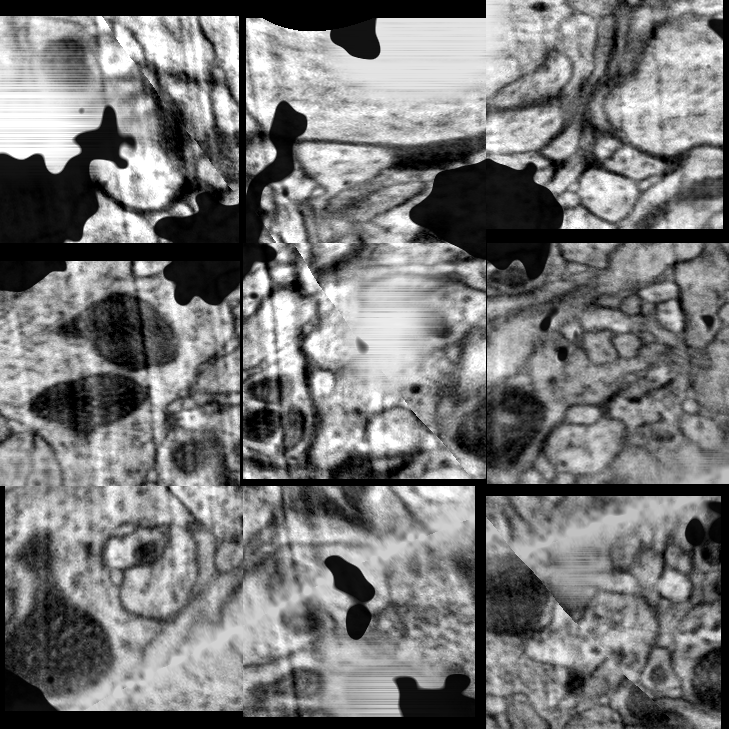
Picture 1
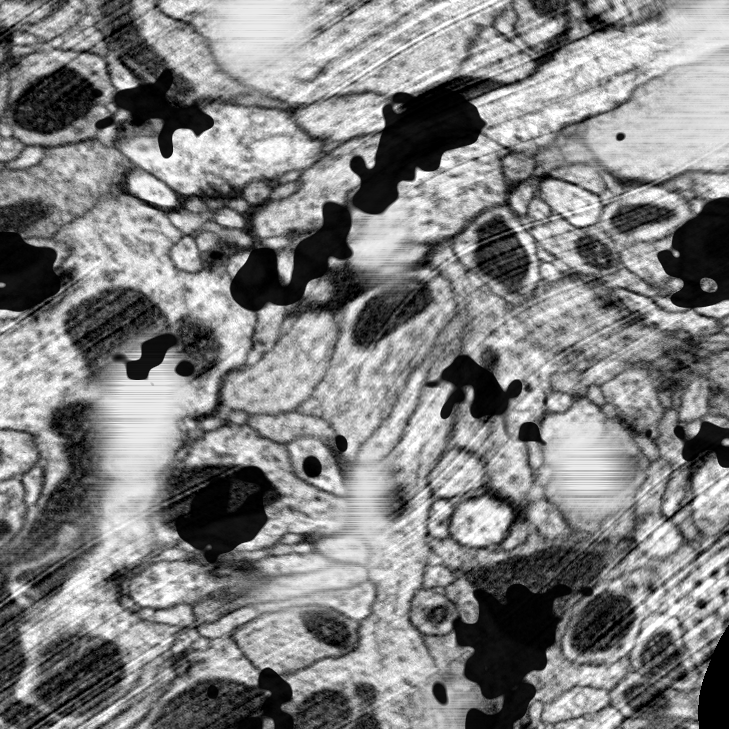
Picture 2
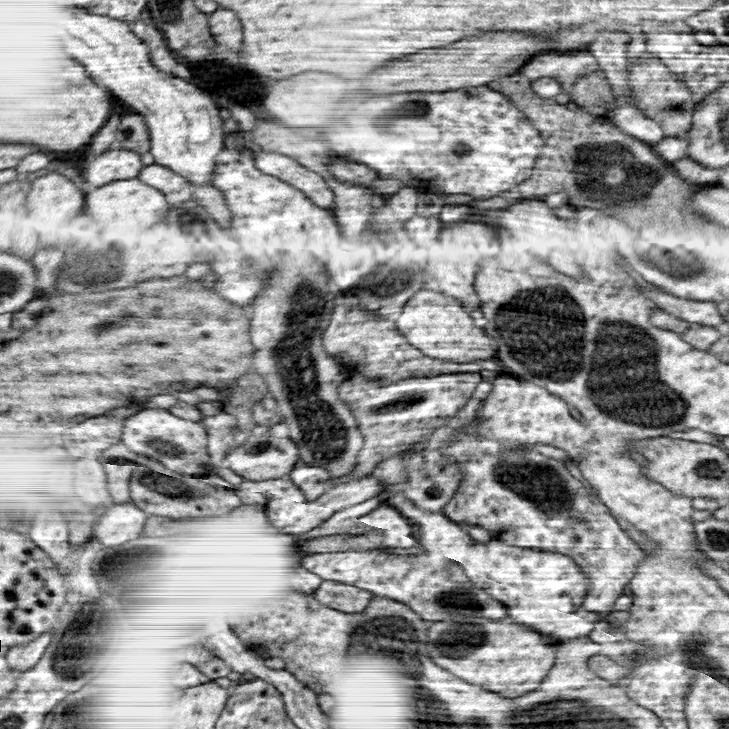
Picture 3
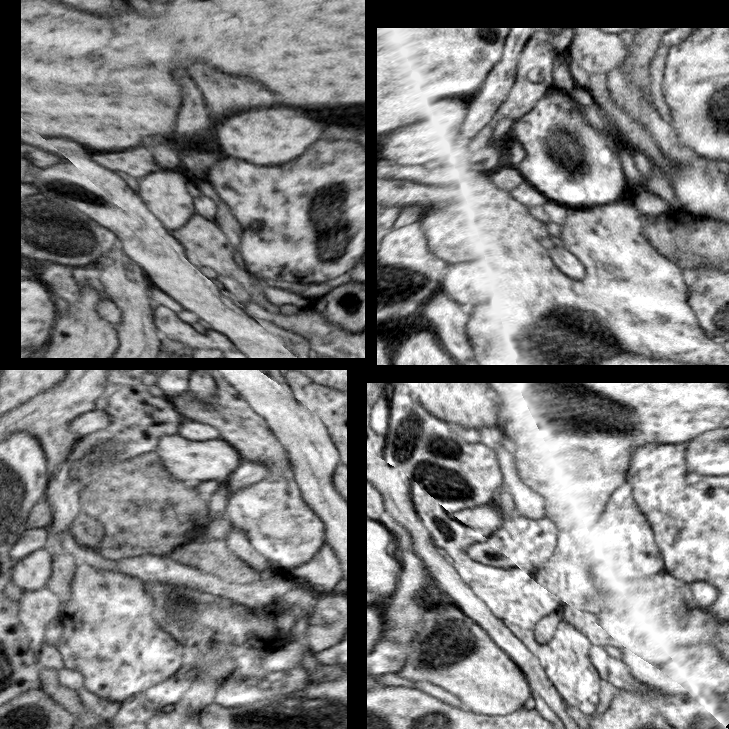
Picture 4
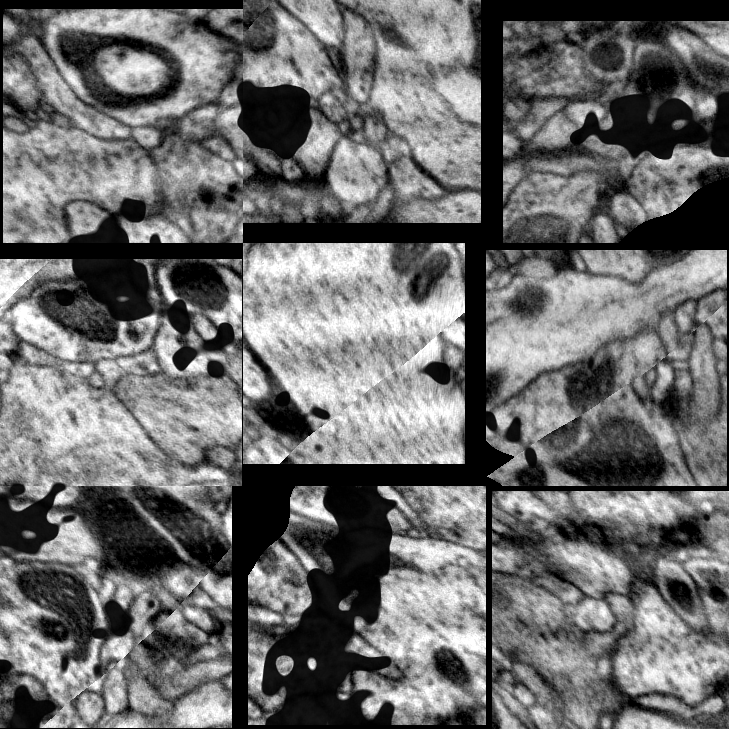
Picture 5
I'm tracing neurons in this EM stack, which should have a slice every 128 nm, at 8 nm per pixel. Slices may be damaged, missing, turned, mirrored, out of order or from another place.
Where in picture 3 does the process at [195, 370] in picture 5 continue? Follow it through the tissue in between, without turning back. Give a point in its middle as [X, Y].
[162, 425]

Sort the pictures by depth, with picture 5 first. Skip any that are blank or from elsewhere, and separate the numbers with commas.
5, 4, 1, 2, 3

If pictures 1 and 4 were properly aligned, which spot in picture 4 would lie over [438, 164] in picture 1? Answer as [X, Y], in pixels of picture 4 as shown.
[339, 126]

